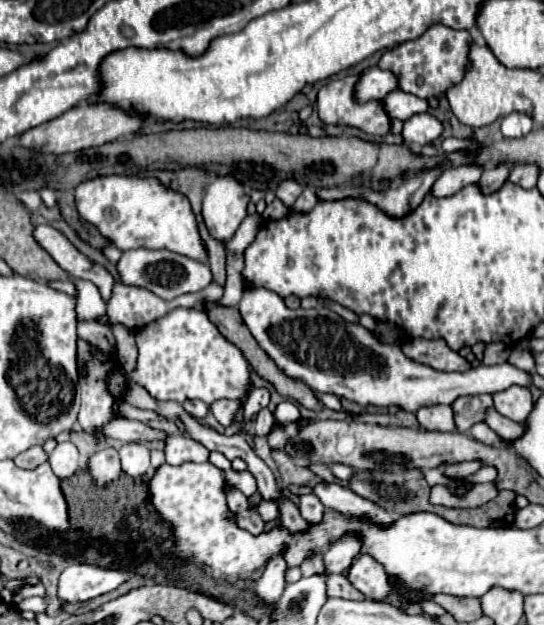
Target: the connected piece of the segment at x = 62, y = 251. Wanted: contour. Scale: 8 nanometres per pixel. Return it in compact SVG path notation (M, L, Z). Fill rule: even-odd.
M37 225L35 239L71 277L95 283L101 291L103 301L111 299L111 291L115 285L113 275L105 267L93 263L87 255L83 255L61 231L51 225Z

